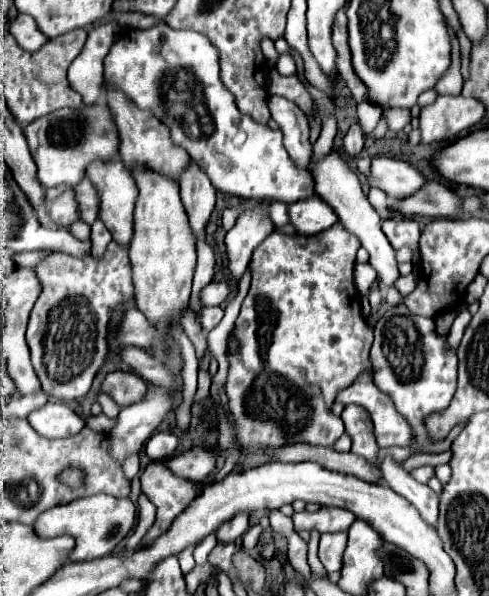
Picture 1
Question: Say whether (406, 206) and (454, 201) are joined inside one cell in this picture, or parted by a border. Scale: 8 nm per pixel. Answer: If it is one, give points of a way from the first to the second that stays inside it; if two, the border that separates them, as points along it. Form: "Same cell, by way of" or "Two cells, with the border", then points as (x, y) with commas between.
Same cell, by way of (412, 206)

